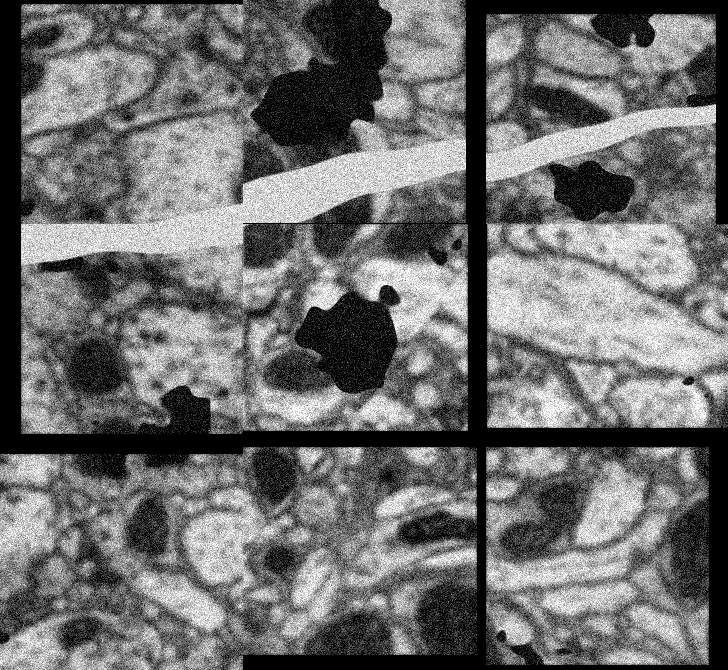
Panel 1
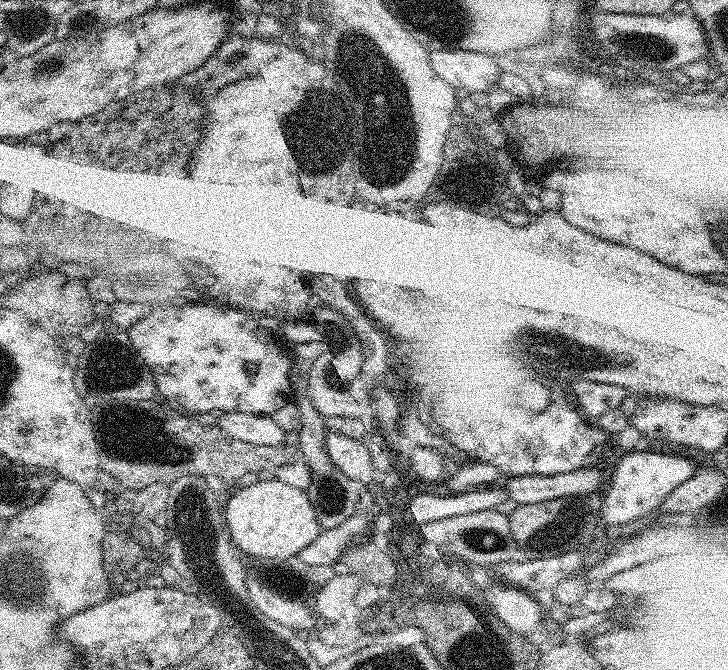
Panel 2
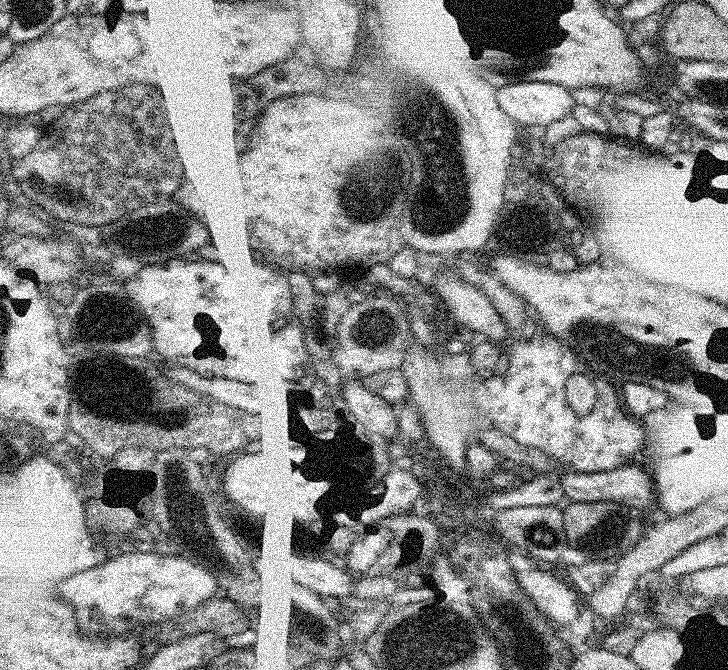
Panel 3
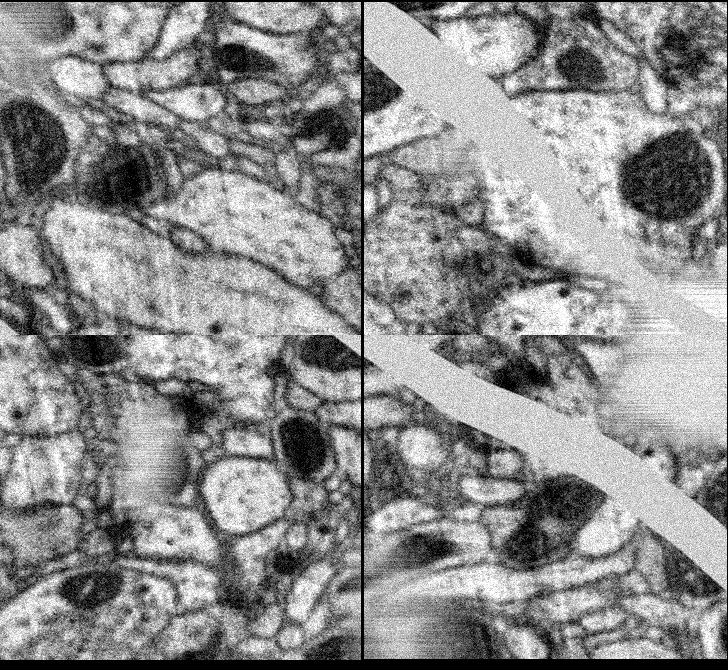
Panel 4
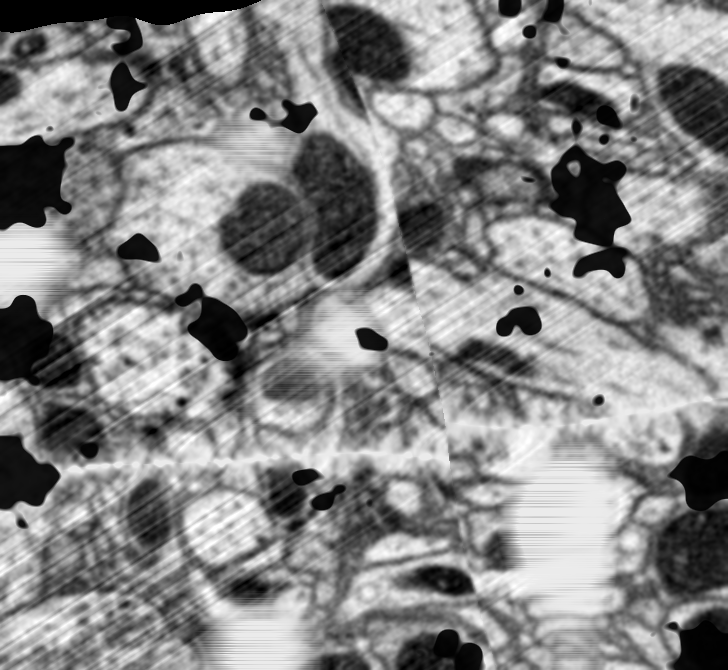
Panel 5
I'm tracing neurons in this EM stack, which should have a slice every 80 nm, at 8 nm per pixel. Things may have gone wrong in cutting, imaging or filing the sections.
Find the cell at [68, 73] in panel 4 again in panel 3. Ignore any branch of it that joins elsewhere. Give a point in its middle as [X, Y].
[538, 103]

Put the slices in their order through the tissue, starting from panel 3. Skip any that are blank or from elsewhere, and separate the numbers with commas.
3, 2, 5, 1, 4

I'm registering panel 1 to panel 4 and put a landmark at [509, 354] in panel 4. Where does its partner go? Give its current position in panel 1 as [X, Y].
[491, 374]

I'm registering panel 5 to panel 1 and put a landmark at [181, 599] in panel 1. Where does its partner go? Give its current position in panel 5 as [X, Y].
[175, 580]

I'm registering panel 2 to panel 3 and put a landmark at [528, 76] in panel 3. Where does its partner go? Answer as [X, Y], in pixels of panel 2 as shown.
[467, 45]

